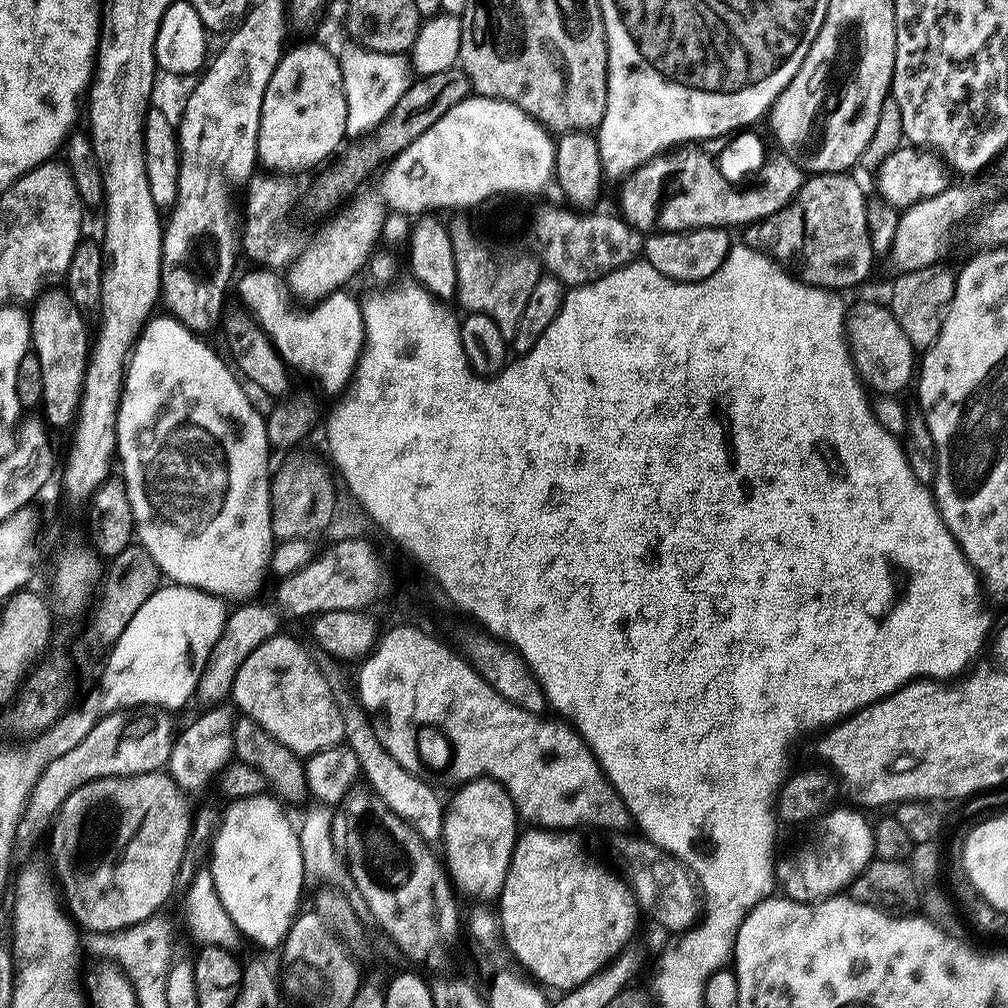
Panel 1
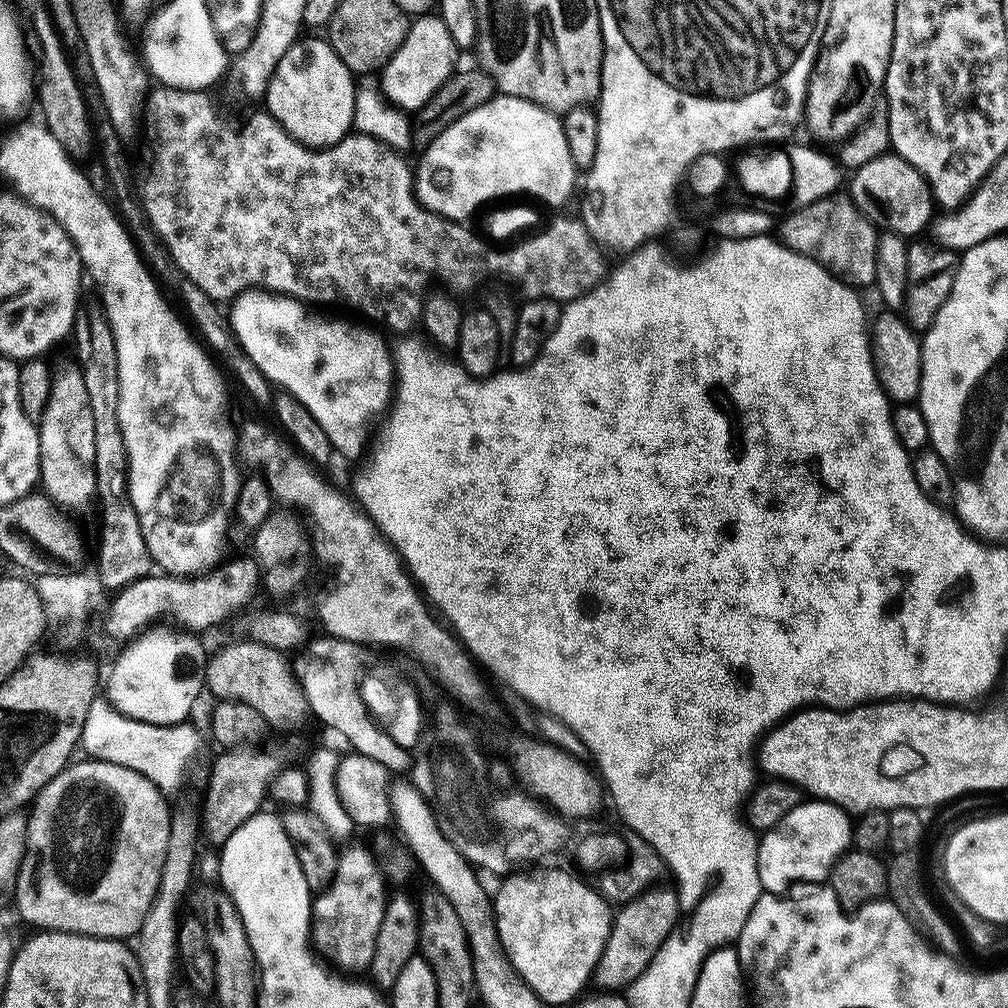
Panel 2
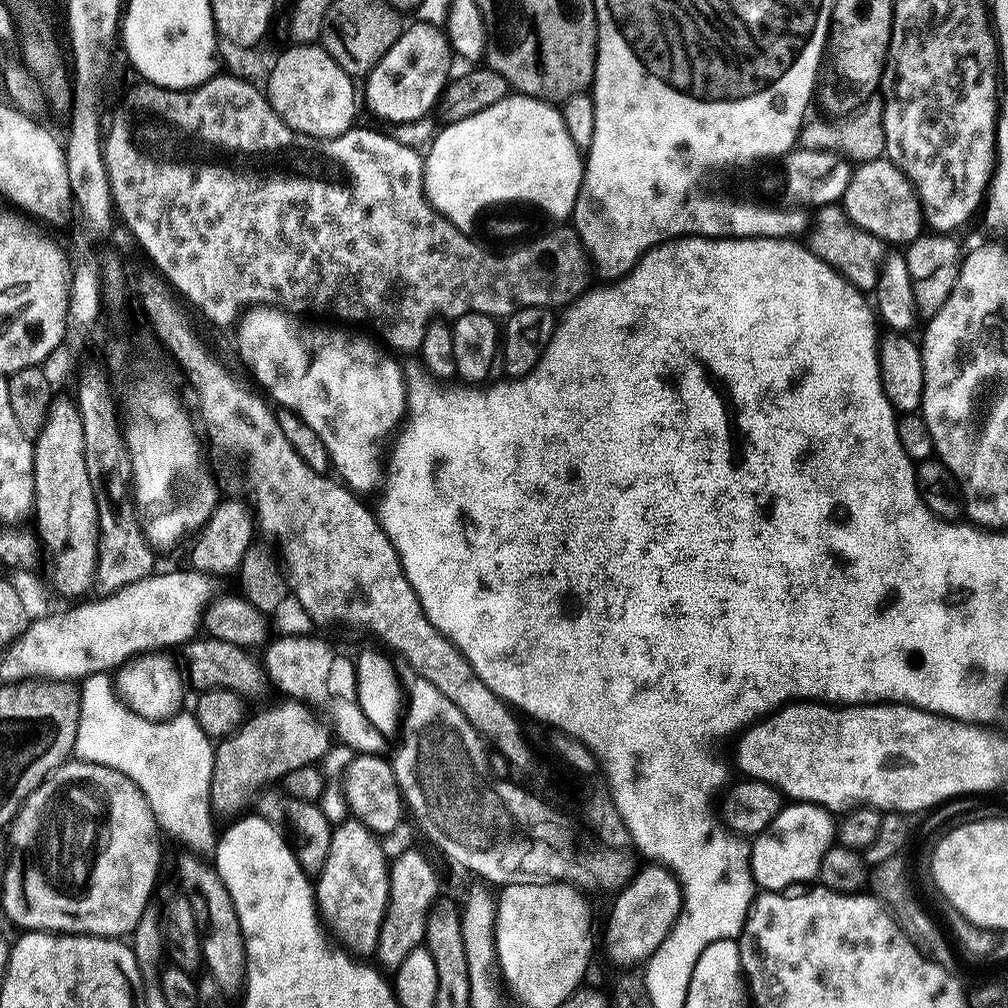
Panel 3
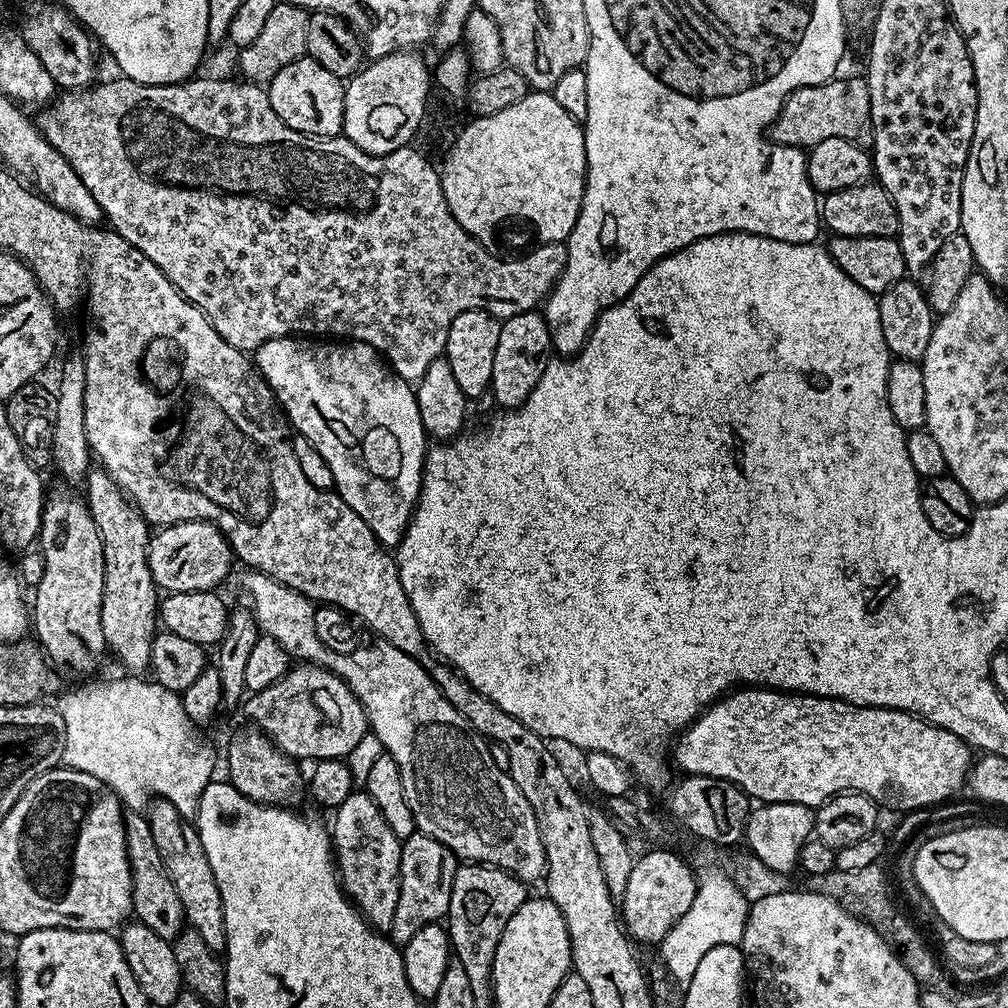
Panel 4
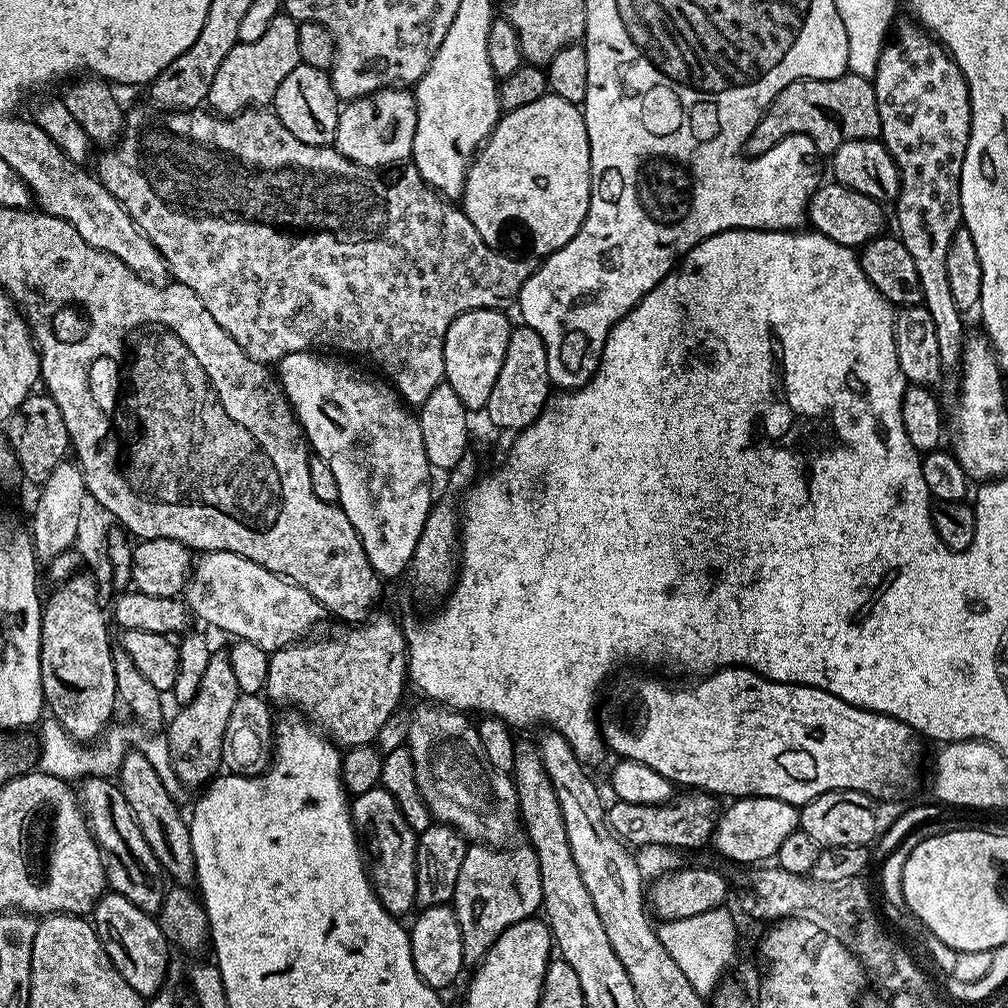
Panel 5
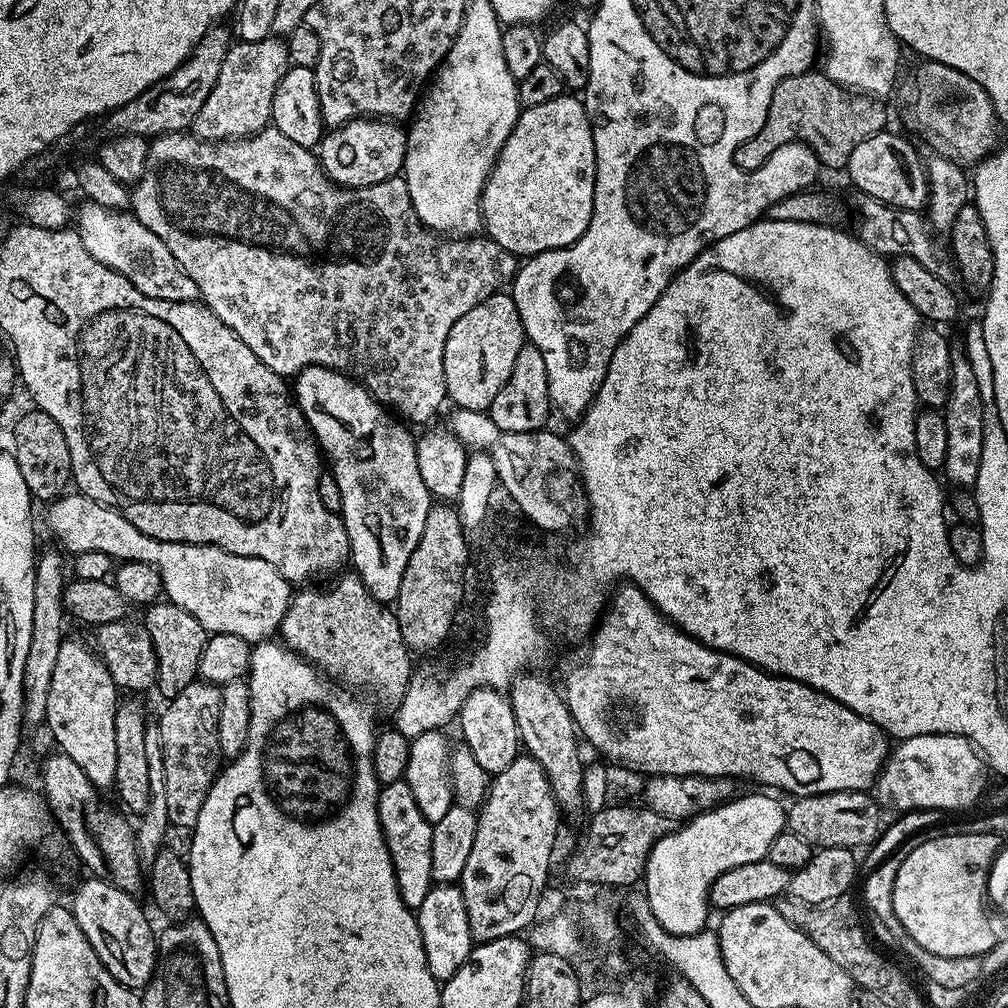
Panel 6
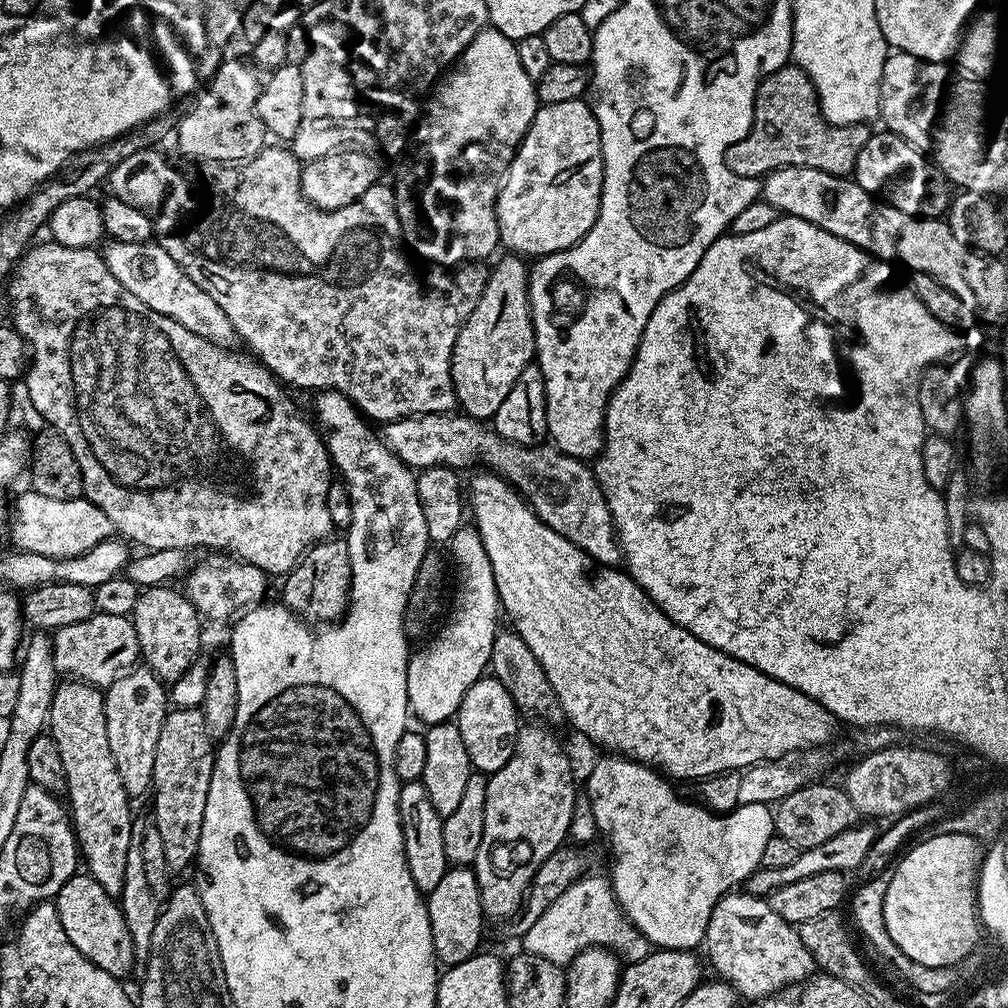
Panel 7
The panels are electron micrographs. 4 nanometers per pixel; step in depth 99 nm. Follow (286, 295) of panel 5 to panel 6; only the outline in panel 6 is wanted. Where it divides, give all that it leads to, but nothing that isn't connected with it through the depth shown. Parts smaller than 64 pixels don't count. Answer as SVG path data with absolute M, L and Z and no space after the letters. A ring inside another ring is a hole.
M275 126L264 127L260 132L245 136L243 139L215 142L197 139L196 136L184 132L171 132L165 136L155 137L148 146L146 168L142 178L131 189L130 212L138 222L166 244L166 250L174 254L180 269L191 278L194 286L198 286L199 299L207 304L208 309L221 322L230 326L230 330L234 330L239 340L246 342L246 346L254 350L256 357L267 368L285 378L295 377L312 364L319 368L333 368L335 372L342 372L345 376L355 378L364 385L364 389L379 404L383 404L397 417L403 418L409 425L424 424L427 420L434 419L436 411L446 404L448 391L444 373L444 351L446 338L450 334L450 326L454 326L454 322L458 322L462 314L470 314L474 306L478 306L483 300L490 298L505 286L511 285L518 267L517 257L507 252L502 246L498 246L498 242L488 239L487 235L445 238L425 228L416 217L403 175L391 176L389 180L383 180L365 188L341 188L329 180L320 166L315 151L298 146L298 142L290 142L290 138L286 138L286 134L279 132ZM250 248L362 248L362 268L360 266L326 268L326 264L334 264L334 262L326 262L326 258L334 260L338 256L296 254L296 260L290 260L290 258L266 254L262 250L250 250Z

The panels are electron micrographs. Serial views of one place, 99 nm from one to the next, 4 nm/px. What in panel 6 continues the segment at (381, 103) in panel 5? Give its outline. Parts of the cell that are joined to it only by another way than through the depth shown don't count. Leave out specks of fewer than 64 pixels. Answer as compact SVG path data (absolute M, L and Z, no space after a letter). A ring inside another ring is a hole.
M357 118L333 127L318 145L320 166L329 180L341 188L365 188L401 175L408 156L408 134L396 124L388 118Z

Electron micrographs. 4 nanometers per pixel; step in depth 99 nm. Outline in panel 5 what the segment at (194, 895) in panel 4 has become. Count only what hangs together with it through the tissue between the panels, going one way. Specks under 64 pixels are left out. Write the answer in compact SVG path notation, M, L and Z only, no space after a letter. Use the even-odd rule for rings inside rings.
M128 750L121 758L118 769L118 783L130 810L146 838L154 858L164 867L165 873L172 876L177 885L188 886L197 879L194 846L190 840L189 821L180 813L178 805L172 801L168 788L164 785L161 769L152 764L150 758L141 750Z

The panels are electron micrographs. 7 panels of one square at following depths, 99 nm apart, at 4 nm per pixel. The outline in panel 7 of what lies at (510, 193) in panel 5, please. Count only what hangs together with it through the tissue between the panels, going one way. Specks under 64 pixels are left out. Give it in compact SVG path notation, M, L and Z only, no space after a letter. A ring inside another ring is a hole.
M578 99L537 107L496 193L499 243L524 258L573 248L592 229L603 181L602 142L592 105Z

